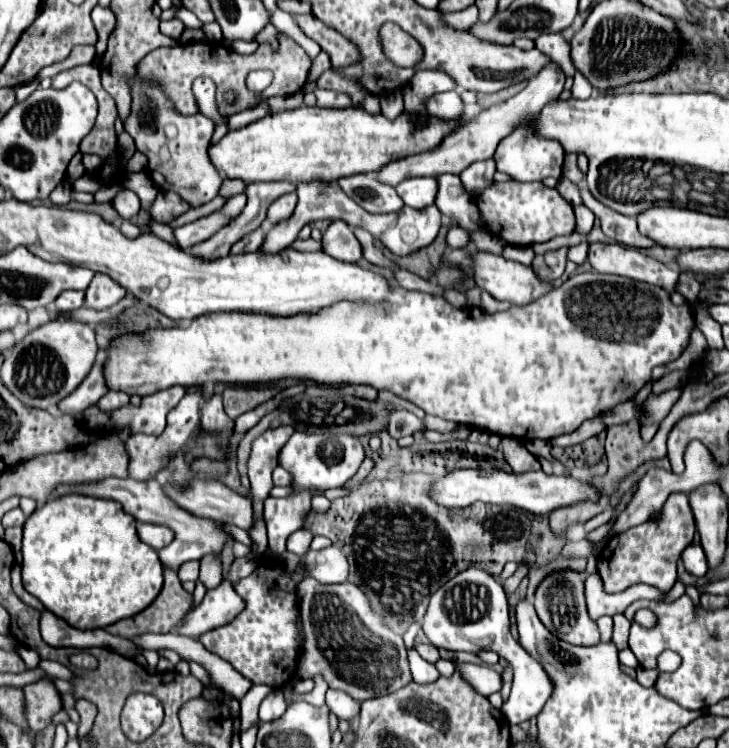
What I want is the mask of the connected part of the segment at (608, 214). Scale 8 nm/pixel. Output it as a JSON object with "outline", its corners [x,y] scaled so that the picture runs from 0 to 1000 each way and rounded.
{"outline":[[[801,245],[793,247],[796,250],[796,261],[801,274],[823,293],[826,298],[826,309],[831,317],[837,317],[845,325],[861,328],[861,330],[894,330],[897,322],[892,322],[889,317],[881,317],[875,311],[875,301],[872,301],[872,290],[861,290],[853,285],[845,285],[840,279],[834,279],[831,274],[826,274],[823,269],[818,269],[812,263],[812,258],[807,255],[807,250]]]}

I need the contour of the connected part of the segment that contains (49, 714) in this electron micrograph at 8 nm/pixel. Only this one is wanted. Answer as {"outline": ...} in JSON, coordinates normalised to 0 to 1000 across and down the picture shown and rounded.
{"outline":[[[55,908],[33,918],[36,961],[47,977],[58,977],[71,967],[71,959],[85,948],[85,934],[71,910]]]}

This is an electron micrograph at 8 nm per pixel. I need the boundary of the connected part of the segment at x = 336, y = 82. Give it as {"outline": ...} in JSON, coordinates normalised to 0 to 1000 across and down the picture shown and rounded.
{"outline":[[[450,92],[450,95],[444,95],[439,100],[436,116],[466,122],[466,124],[477,124],[483,130],[486,143],[497,143],[499,119],[494,119],[494,114],[488,114],[488,108],[477,108],[477,103],[466,103],[466,98],[461,98],[458,92]]]}

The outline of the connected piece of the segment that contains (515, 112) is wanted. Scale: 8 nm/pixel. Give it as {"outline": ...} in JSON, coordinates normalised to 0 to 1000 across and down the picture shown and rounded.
{"outline":[[[760,82],[752,84],[733,106],[724,108],[724,116],[716,124],[711,124],[708,130],[702,130],[702,132],[697,132],[697,135],[691,135],[686,140],[675,140],[672,146],[661,148],[658,154],[653,154],[647,159],[639,159],[598,199],[582,202],[582,205],[573,205],[573,207],[562,207],[562,210],[554,210],[554,213],[546,213],[546,215],[538,215],[538,218],[527,221],[519,231],[513,231],[516,239],[521,245],[543,250],[549,242],[562,239],[562,237],[604,237],[609,231],[631,234],[642,221],[647,221],[653,215],[672,213],[678,207],[678,202],[680,202],[680,194],[697,178],[702,178],[719,159],[738,154],[741,143],[746,143],[749,138],[765,132],[765,127],[774,119],[774,108],[776,108],[776,100],[771,98],[771,92]]]}

